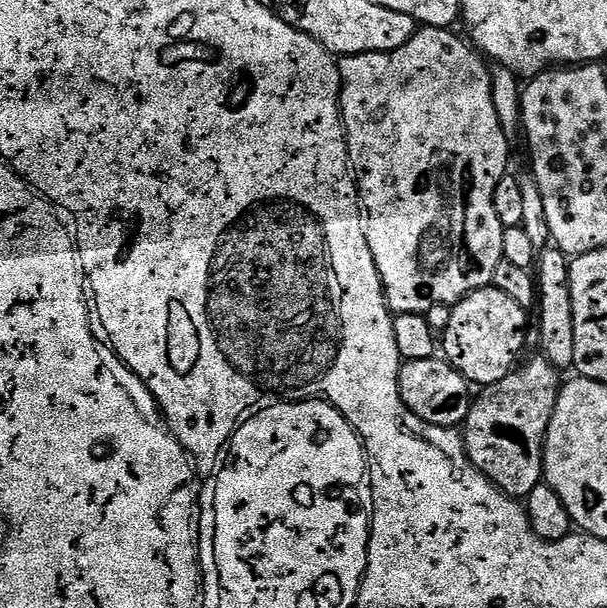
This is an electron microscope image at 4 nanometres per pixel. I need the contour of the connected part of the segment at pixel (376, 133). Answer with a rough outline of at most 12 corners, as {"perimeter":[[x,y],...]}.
{"perimeter":[[451,29],[337,65],[392,314],[491,285],[508,176]]}

